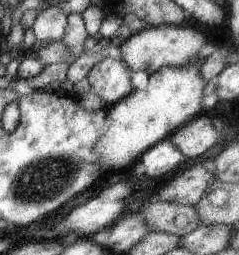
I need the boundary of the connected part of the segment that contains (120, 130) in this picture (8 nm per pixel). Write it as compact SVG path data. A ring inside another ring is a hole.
M191 61L183 67L167 67L150 75L145 89L133 89L127 97L107 108L103 135L95 143L97 163L103 171L127 169L137 163L139 157L154 148L159 141L167 140L186 124L190 124L203 111L205 81L199 73L199 61Z

